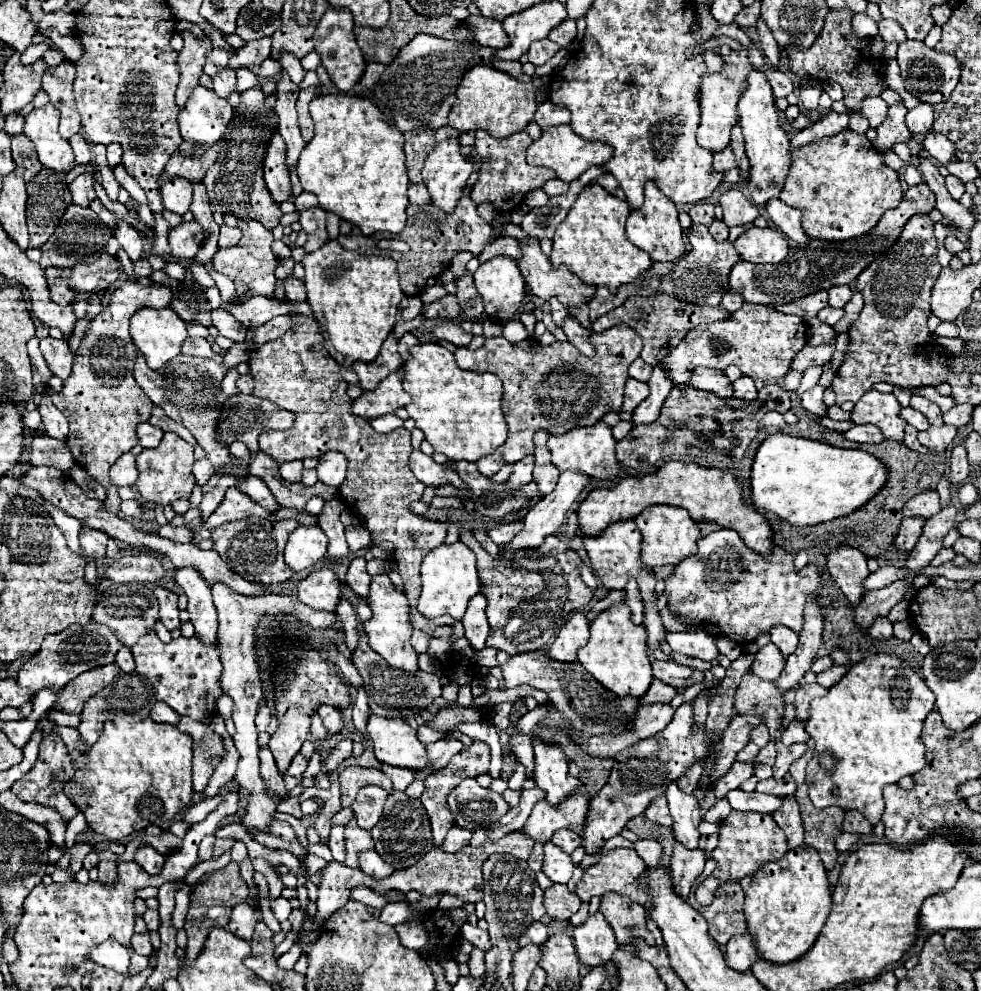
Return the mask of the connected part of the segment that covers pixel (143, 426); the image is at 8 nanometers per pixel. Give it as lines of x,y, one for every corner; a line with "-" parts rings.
140,423
136,427
136,435
138,435
142,447
156,447
164,433
162,433
162,429
158,429
158,427
150,425
150,423

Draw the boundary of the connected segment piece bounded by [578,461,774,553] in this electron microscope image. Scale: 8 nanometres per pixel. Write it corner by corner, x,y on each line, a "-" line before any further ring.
668,461
656,473
650,473
646,477
624,477
616,487
598,487
590,491
590,495
580,503
578,509
578,535
596,537
610,523
634,519
654,503
684,507
696,523
712,521
720,527
734,529
742,539
746,539
746,545
750,545
750,549
758,553
770,553
770,545
774,545
772,529
766,517
754,507
746,507
742,503
736,477
728,471
708,469
692,461

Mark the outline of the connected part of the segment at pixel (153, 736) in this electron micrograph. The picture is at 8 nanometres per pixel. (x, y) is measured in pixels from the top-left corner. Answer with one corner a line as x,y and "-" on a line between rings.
134,715
110,719
104,723
104,731
92,747
82,745
78,731
72,727
54,725
52,731
66,743
76,771
64,785
66,797
86,815
90,829
106,835
110,841
122,841
130,833
138,833
148,825
168,827
192,801
192,737
178,731
176,725
156,723
150,717

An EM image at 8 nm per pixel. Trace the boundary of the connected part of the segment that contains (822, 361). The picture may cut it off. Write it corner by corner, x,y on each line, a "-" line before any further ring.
836,339
828,341
826,345
816,345
816,347
806,345
806,347
802,347
802,351
798,353
798,357
794,357
792,367
804,371
804,369
810,367
810,365
826,365
826,363
832,359
834,347
836,347

